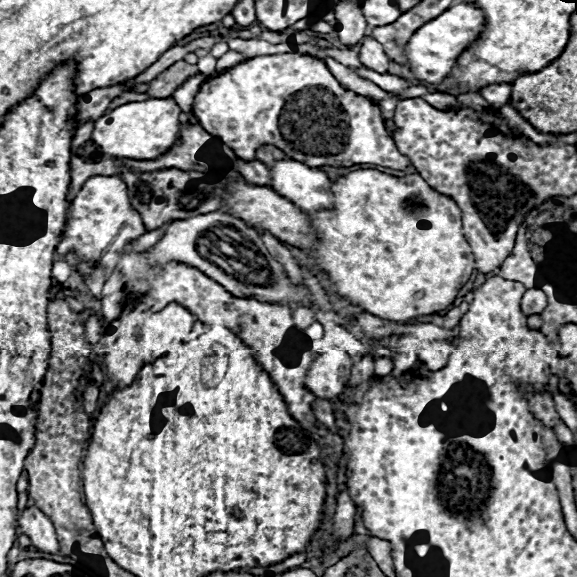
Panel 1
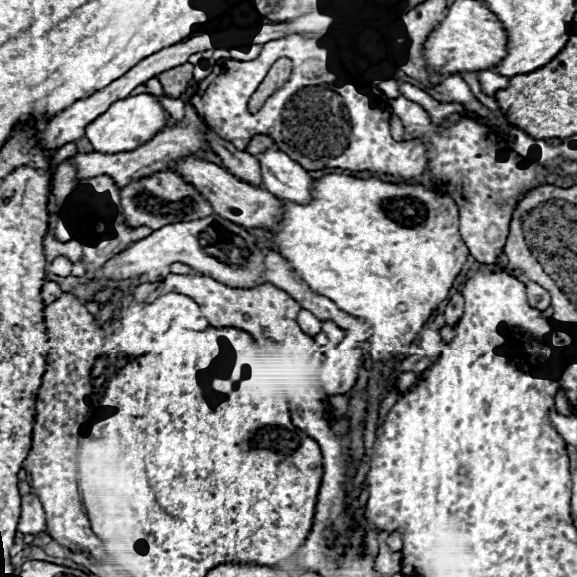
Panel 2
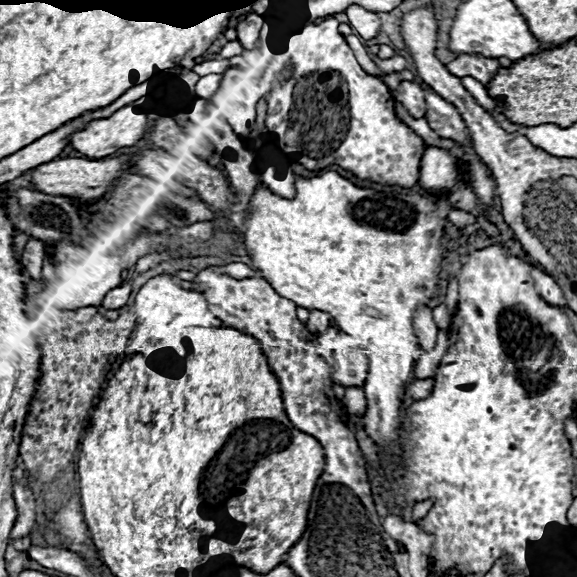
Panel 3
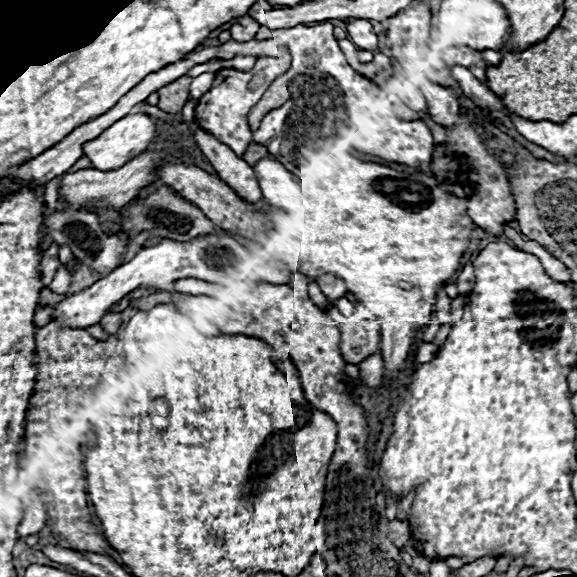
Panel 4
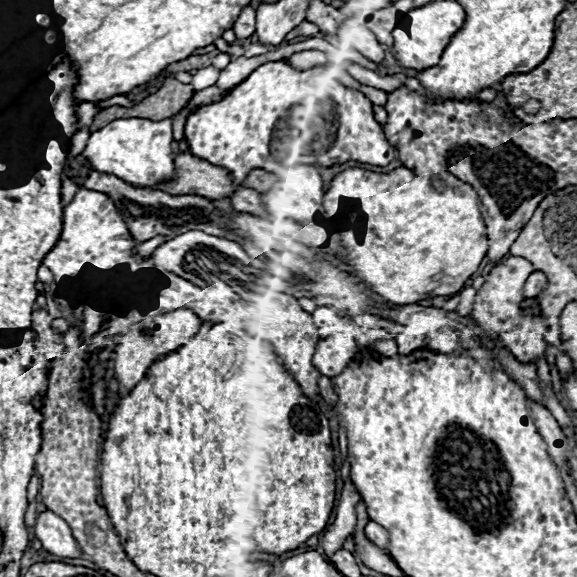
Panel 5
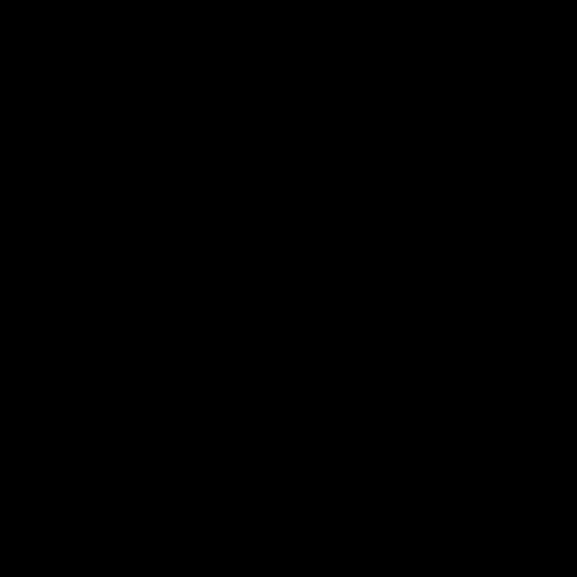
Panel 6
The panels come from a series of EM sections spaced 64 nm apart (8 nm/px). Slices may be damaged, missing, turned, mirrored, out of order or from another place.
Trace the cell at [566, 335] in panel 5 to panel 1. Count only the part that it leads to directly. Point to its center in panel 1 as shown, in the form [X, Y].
[570, 338]

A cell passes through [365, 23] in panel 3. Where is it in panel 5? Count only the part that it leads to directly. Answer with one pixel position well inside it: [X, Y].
[365, 44]

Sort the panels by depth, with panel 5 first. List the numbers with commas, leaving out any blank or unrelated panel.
5, 1, 2, 4, 3

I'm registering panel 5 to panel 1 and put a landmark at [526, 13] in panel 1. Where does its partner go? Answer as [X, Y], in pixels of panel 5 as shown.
[513, 15]

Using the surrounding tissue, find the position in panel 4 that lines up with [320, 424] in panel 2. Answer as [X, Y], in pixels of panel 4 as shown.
[334, 396]

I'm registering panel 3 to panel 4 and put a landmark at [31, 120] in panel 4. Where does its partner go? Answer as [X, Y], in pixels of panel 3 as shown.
[26, 109]

